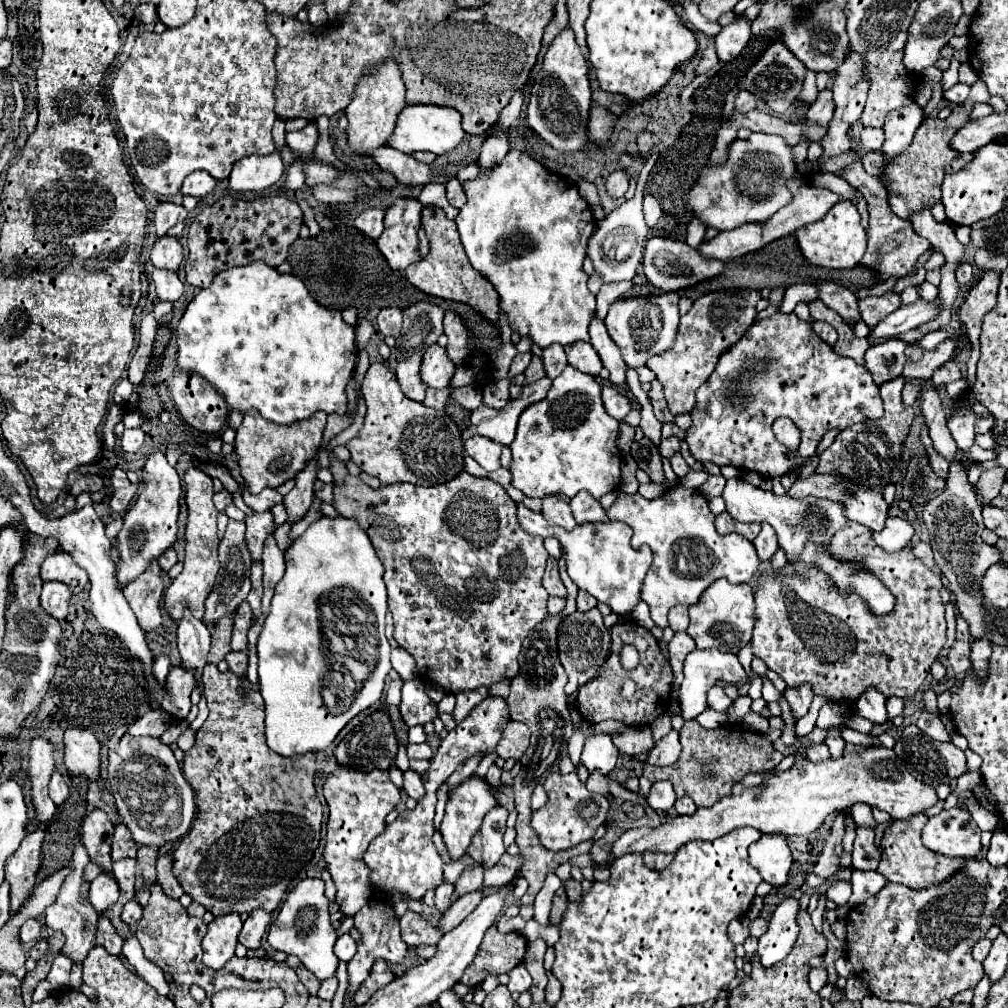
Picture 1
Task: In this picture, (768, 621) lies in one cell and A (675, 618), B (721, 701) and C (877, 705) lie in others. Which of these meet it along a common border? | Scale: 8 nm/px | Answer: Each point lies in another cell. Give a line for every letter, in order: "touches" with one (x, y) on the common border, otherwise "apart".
A: apart
B: apart
C: touches (874, 688)

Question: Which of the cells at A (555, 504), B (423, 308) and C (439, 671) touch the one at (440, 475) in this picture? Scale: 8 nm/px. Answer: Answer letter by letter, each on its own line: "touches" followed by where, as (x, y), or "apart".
A: apart
B: touches (402, 391)
C: touches (422, 485)

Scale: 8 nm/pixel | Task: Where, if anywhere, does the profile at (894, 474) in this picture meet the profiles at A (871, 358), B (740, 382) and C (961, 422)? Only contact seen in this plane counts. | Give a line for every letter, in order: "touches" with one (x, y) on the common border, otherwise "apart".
A: touches (890, 379)
B: touches (871, 420)
C: apart

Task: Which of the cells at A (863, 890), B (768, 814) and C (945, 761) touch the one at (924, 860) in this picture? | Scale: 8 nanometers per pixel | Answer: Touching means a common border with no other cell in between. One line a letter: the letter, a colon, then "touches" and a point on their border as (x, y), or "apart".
A: touches (882, 875)
B: touches (908, 817)
C: apart

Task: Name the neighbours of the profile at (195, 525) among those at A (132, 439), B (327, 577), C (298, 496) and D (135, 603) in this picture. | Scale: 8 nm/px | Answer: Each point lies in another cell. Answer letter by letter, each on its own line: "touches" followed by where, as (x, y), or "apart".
A: apart
B: apart
C: apart
D: touches (163, 598)

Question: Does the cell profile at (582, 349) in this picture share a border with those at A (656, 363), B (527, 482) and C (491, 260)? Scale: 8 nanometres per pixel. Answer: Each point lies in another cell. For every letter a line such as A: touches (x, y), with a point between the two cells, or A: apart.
A: apart
B: touches (580, 370)
C: touches (576, 342)

